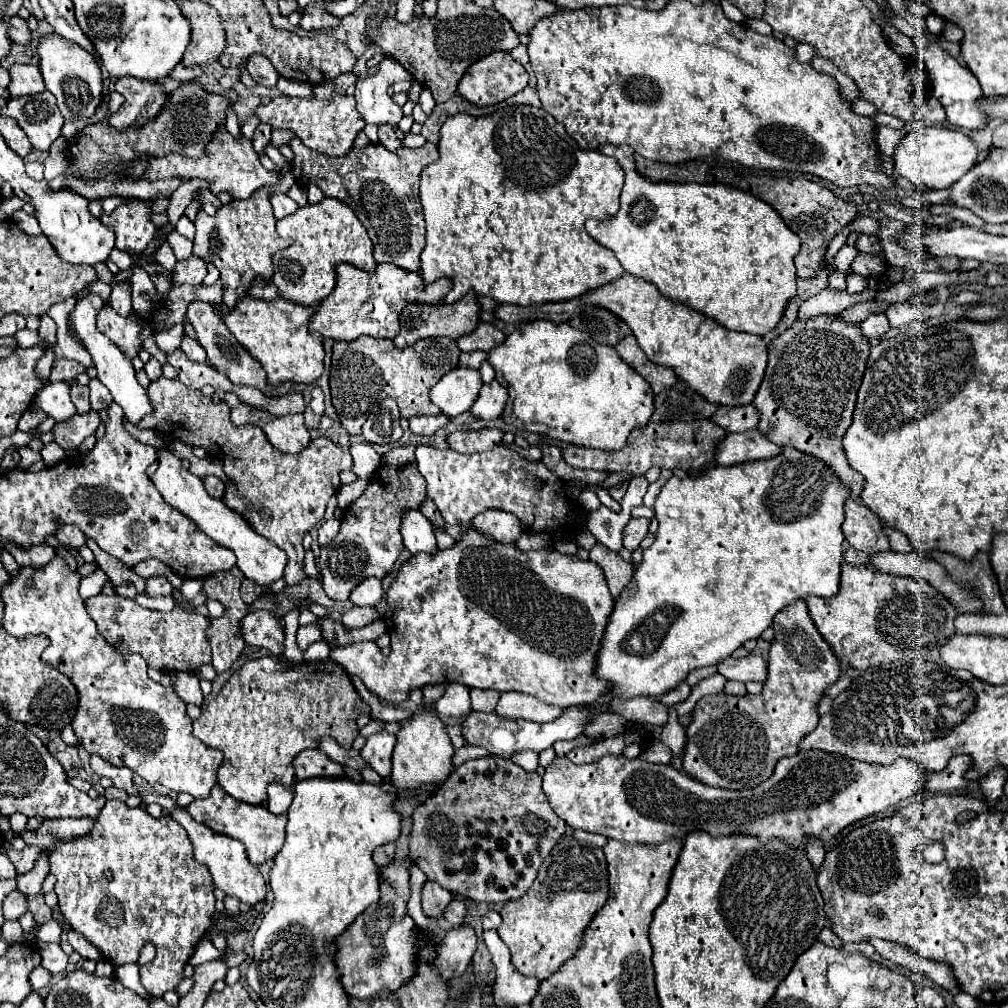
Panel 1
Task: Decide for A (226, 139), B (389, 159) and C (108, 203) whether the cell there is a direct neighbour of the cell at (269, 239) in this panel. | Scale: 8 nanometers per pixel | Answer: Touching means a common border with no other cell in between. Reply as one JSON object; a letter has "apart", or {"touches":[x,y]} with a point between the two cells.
{"A":{"touches":[258,188]},"B":{"touches":[293,172]},"C":"apart"}

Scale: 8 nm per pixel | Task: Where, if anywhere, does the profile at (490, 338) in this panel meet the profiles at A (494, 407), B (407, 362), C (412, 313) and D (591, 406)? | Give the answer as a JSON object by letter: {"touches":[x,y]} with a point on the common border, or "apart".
{"A":"apart","B":{"touches":[458,346]},"C":{"touches":[469,332]},"D":{"touches":[499,344]}}

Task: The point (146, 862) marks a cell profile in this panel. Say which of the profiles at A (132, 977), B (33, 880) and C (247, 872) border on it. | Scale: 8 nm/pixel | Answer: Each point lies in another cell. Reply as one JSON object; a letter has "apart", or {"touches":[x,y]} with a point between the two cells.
{"A":{"touches":[141,982]},"B":{"touches":[48,863]},"C":{"touches":[193,849]}}

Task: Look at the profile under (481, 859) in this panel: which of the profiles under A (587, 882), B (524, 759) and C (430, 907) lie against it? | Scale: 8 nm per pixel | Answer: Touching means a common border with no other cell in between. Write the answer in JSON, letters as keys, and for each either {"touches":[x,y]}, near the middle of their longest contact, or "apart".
{"A":{"touches":[537,872]},"B":{"touches":[520,766]},"C":{"touches":[440,885]}}

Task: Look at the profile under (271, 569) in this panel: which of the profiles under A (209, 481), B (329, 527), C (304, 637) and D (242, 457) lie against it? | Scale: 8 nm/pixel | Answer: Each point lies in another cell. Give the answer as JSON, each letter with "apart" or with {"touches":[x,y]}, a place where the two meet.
{"A":{"touches":[208,492]},"B":"apart","C":"apart","D":{"touches":[258,533]}}

